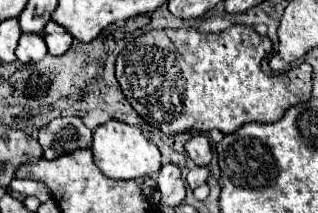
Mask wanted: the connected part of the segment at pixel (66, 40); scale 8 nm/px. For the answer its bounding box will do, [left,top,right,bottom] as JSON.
[44,21,72,55]

